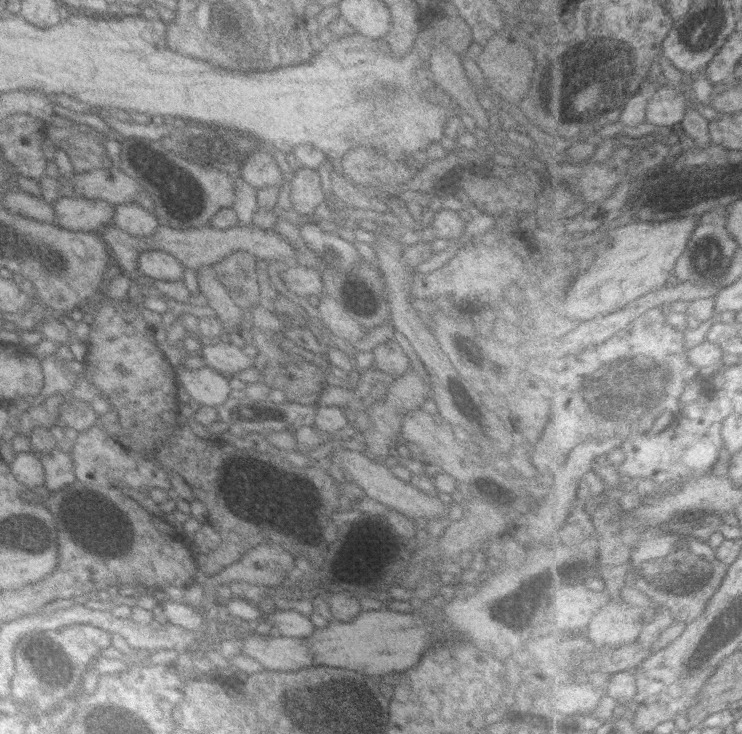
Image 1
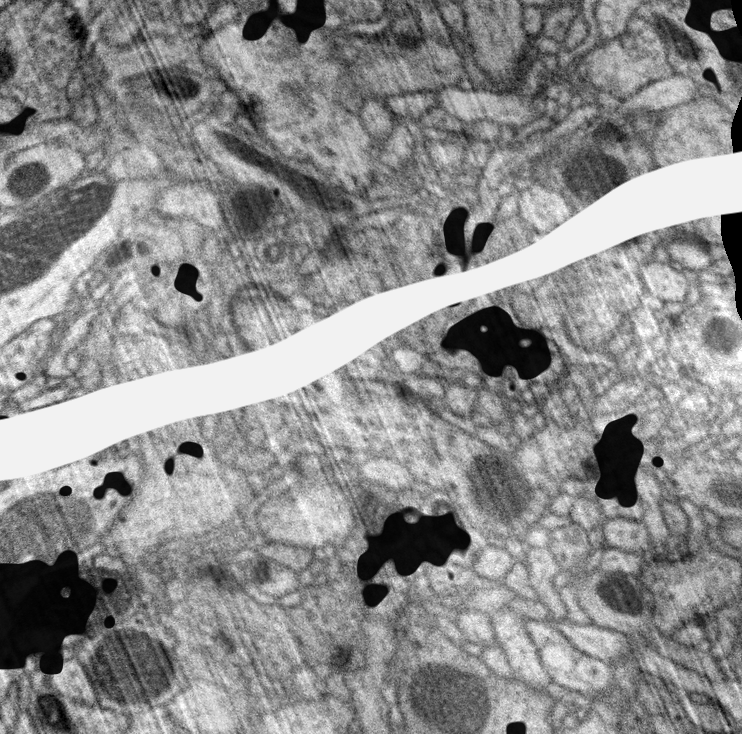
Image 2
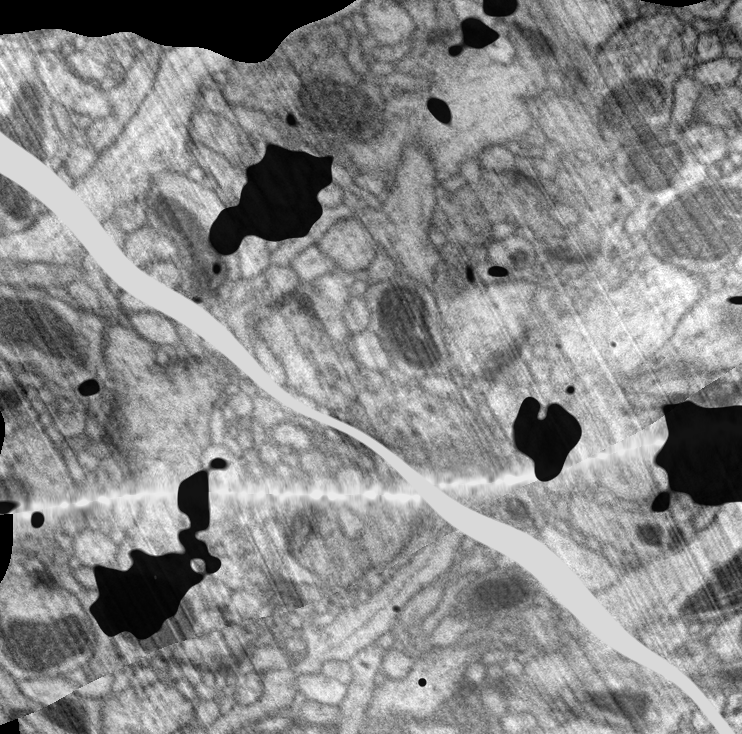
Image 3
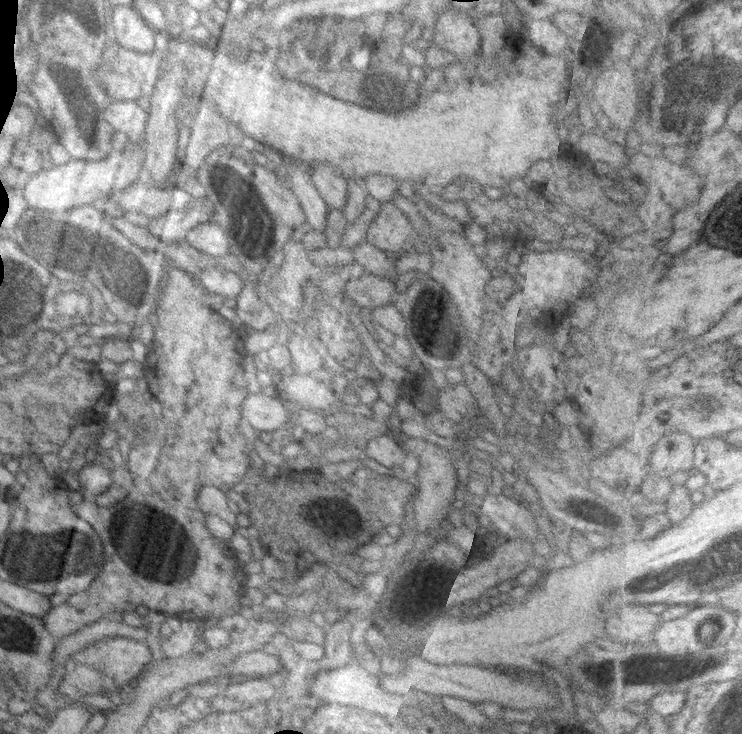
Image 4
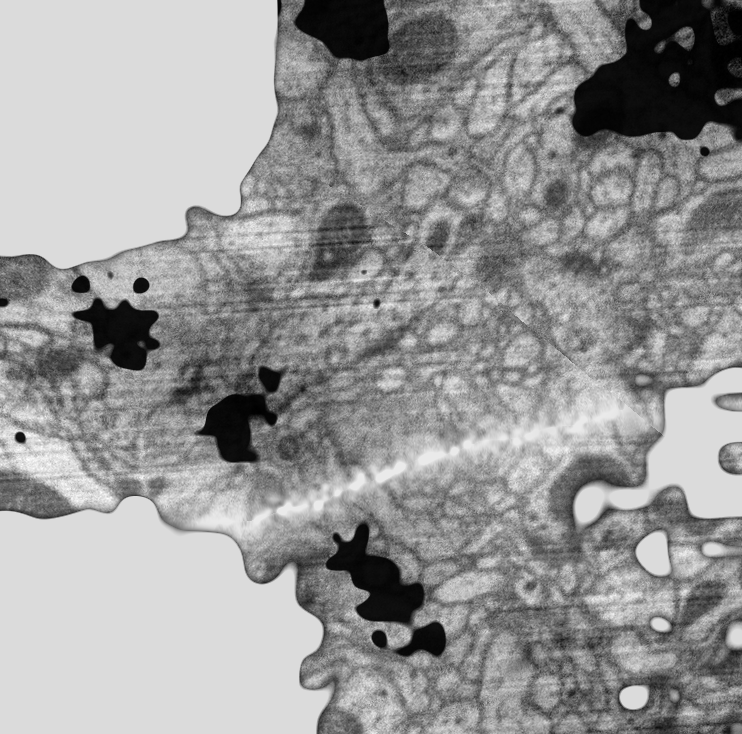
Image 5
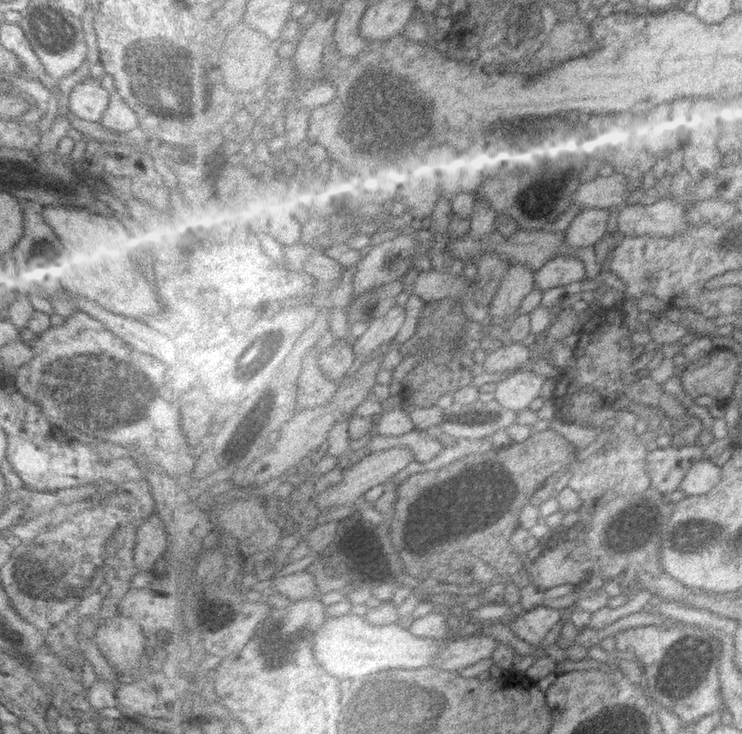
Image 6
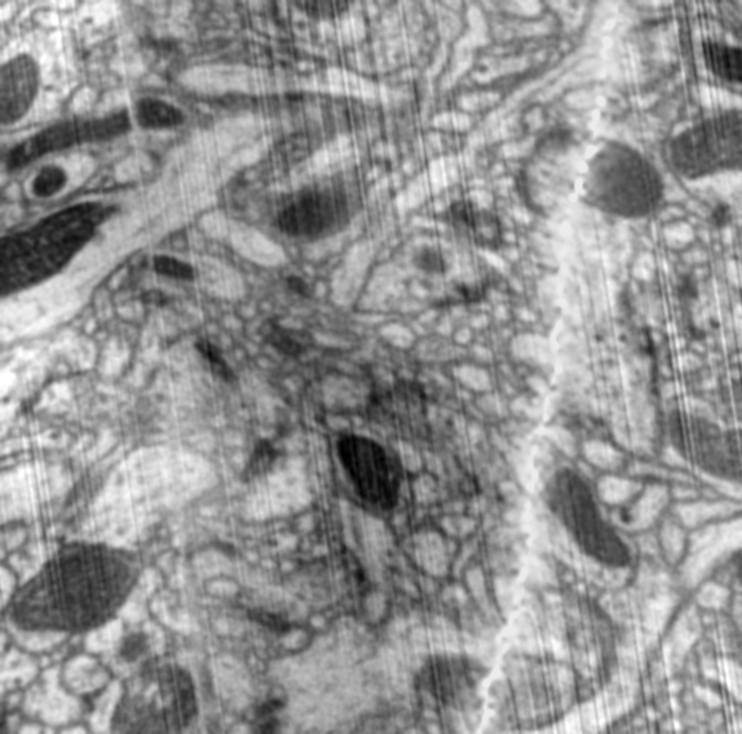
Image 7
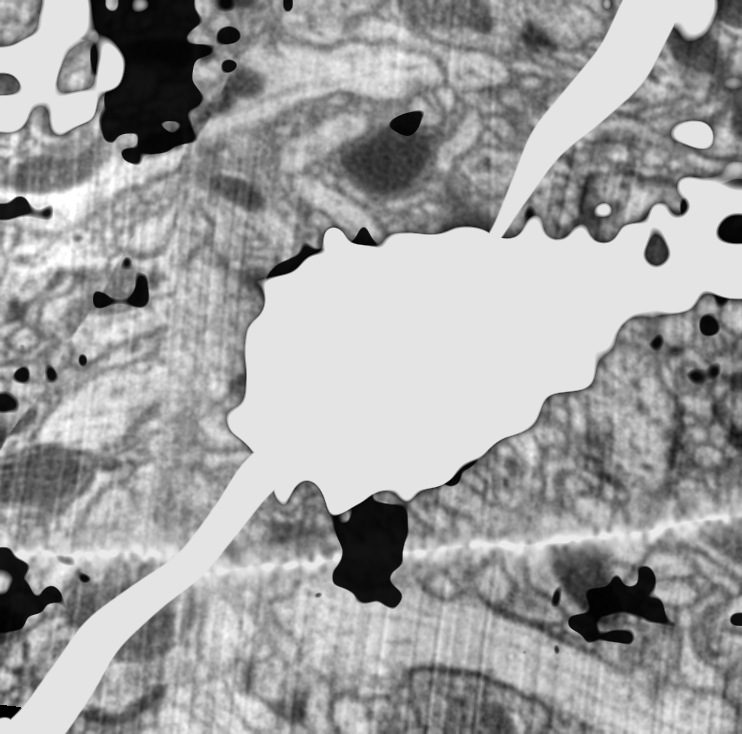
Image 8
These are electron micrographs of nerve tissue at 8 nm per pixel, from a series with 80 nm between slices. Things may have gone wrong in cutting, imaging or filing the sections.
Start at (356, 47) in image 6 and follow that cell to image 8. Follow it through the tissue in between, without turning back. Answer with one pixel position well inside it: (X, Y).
(317, 716)

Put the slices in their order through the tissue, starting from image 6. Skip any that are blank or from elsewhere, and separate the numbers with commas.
6, 1, 8, 4, 7, 3, 5, 2

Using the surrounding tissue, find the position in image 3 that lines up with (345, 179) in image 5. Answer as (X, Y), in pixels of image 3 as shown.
(424, 228)

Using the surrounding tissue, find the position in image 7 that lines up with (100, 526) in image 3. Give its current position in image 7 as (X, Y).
(672, 258)

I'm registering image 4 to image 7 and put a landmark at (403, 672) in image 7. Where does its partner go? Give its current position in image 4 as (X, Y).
(439, 117)

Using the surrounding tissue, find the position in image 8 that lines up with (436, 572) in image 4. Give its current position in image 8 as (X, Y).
(372, 179)

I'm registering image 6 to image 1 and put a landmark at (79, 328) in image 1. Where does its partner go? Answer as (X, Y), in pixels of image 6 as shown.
(650, 331)

